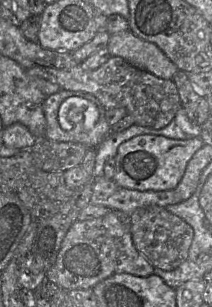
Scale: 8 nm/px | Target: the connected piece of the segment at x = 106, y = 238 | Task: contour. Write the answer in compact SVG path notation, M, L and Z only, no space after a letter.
M112 210L107 215L76 221L67 232L54 264L47 270L49 280L66 290L91 289L117 273L139 277L154 274L155 267L138 251L131 232L130 213Z

